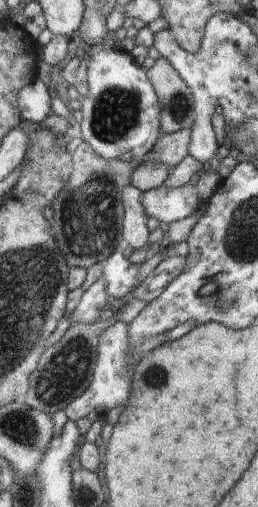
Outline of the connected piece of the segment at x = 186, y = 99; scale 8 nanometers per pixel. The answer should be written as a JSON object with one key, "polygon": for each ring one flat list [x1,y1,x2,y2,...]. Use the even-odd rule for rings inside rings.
{"polygon":[[160,58,149,69,149,76,156,95,160,98,160,132,178,133,192,128,195,100,174,66]]}

